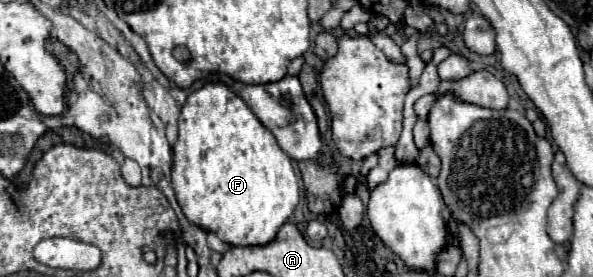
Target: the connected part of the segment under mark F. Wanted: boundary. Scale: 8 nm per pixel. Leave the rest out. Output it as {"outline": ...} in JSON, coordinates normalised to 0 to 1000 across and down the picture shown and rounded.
{"outline":[[[374,300],[344,307],[317,343],[307,386],[300,502],[290,531],[290,675],[314,791],[351,841],[364,841],[384,884],[449,884],[503,740],[503,646],[489,567],[422,386]]]}

